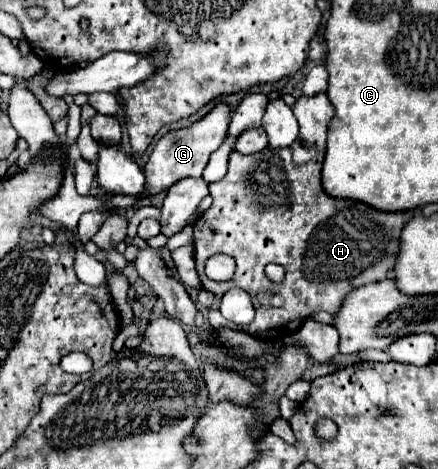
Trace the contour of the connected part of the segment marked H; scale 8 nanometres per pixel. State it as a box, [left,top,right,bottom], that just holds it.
[193,94,413,342]

